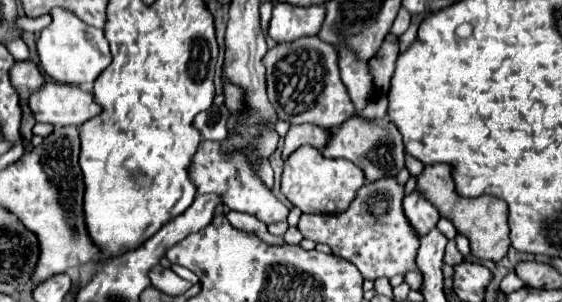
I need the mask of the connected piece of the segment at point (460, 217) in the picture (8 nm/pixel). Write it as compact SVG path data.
M435 164L433 168L425 168L421 176L417 176L417 192L423 194L425 200L429 200L437 210L439 216L453 222L457 234L463 234L471 242L471 254L481 260L501 260L509 246L509 228L507 228L507 204L497 200L496 197L483 195L478 198L463 198L457 196L453 188L453 178L449 178L449 166L447 164Z

